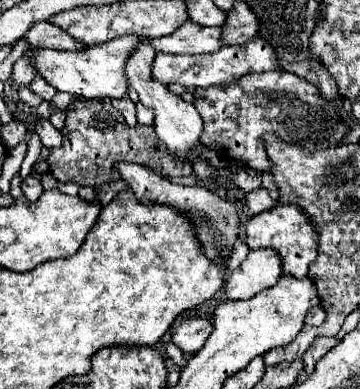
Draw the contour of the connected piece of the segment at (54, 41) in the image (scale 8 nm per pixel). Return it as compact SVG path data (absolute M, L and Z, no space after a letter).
M39 21L37 25L31 25L31 29L23 35L23 39L27 39L31 47L49 47L49 49L61 49L61 51L83 49L83 43L65 35L61 27L57 29L57 25L51 25L47 21Z

